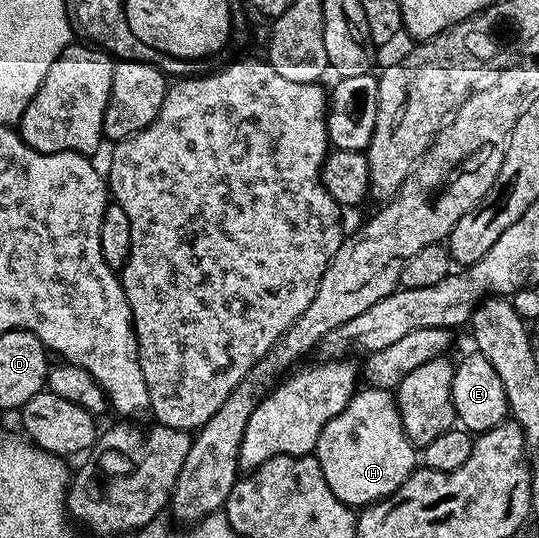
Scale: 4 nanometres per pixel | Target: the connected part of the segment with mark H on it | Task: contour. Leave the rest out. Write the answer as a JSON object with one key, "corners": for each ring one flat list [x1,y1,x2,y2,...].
{"corners":[[375,387,355,390,354,396,348,401,346,408,340,413,336,413,336,417,332,417,332,421,328,421,328,425,324,425,318,438,316,458,320,469,324,469,324,481,328,481,328,489,332,489,332,493,336,493,336,497,340,497,340,501,344,501,352,509,361,509,370,506,371,503,379,503,381,499,387,499,393,491,400,489,400,485,404,485,406,478,416,469,416,448,404,433,404,425,400,421,400,413,398,412,397,398,391,392,381,391]]}

